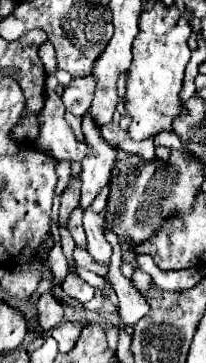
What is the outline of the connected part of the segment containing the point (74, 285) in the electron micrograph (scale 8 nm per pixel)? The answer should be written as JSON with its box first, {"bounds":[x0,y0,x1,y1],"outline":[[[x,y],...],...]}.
{"bounds":[63,272,93,304],"outline":[[[69,272],[67,280],[63,280],[63,290],[67,296],[71,296],[83,304],[93,298],[93,288],[73,272]]]}

